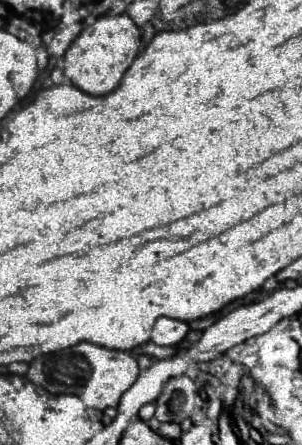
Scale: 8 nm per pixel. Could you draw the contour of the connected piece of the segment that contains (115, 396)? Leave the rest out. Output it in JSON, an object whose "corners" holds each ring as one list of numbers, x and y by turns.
{"corners":[[77,343,69,349,41,355,37,357,27,373,27,379,31,379,35,385,47,389,49,393,69,393,83,399,87,407,95,407,99,411,107,407,117,407,119,397,135,379,139,377,139,363,137,355,131,351,115,351,107,347,99,347,93,343]]}

